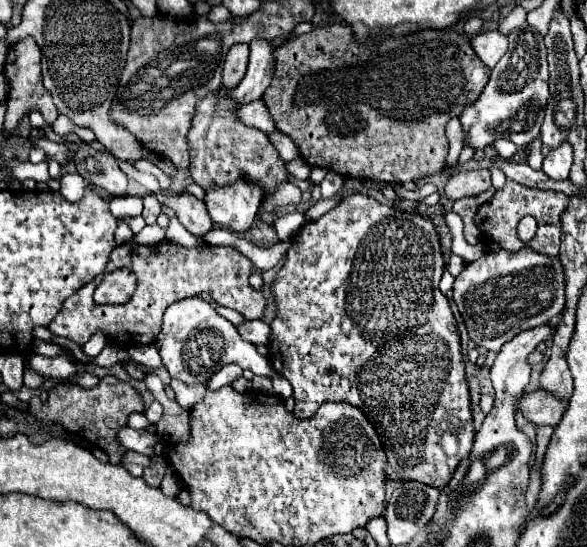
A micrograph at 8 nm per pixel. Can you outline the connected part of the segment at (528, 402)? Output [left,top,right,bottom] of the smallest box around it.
[515,389,567,427]

